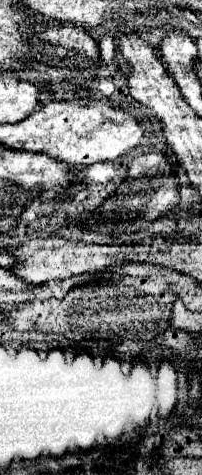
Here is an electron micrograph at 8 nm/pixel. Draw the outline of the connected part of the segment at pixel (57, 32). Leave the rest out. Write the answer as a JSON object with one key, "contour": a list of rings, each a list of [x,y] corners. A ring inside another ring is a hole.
{"contour":[[[51,27],[51,29],[37,29],[37,35],[43,41],[63,45],[65,49],[73,49],[77,53],[83,53],[89,57],[89,61],[99,59],[97,43],[87,35],[83,27]]]}

